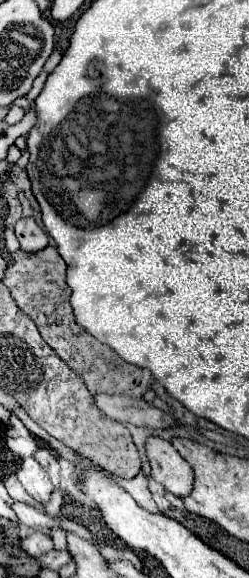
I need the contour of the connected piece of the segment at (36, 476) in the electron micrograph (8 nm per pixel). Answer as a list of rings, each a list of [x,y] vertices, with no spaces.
[[[24,458],[18,470],[18,480],[22,482],[24,490],[38,502],[48,502],[50,494],[54,490],[46,470],[34,460],[34,458]]]

